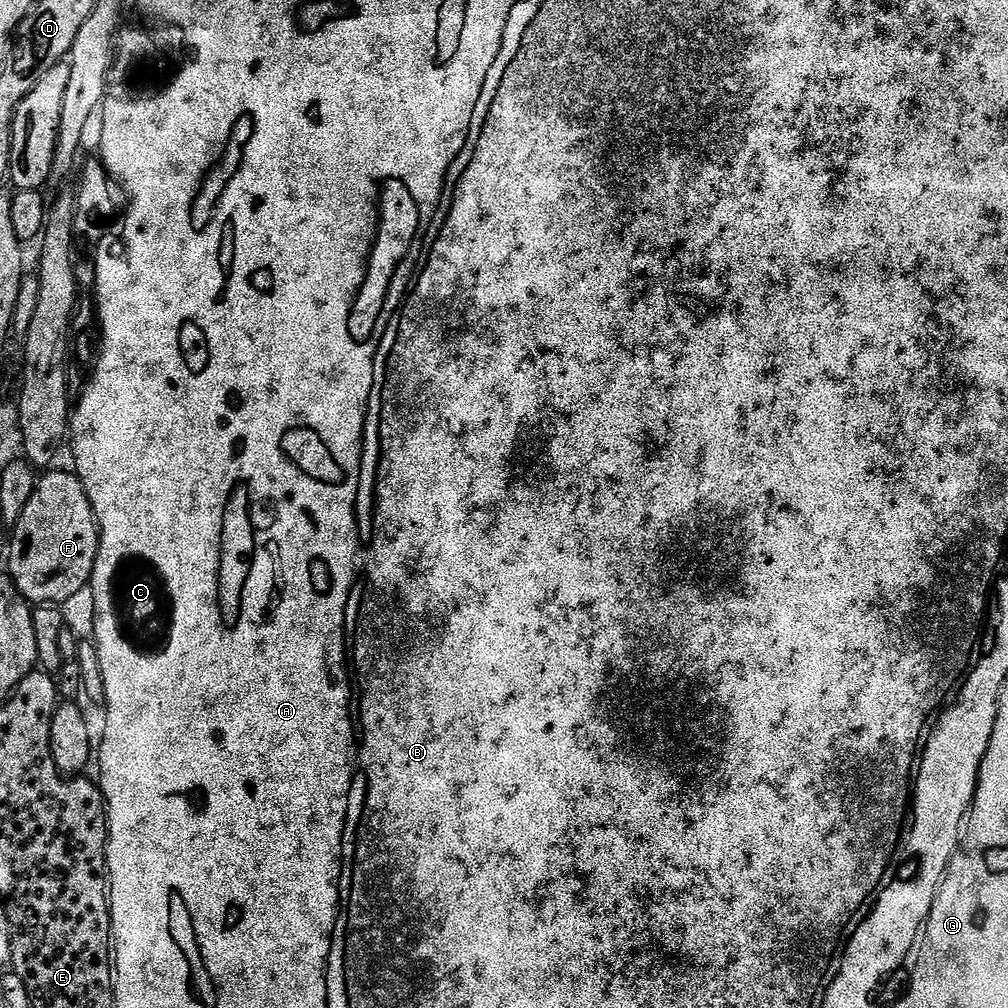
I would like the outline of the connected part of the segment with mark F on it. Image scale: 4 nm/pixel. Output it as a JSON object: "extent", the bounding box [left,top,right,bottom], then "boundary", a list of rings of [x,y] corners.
{"extent":[7,470,100,605],"boundary":[[[48,470],[36,481],[36,488],[26,502],[26,508],[16,524],[11,525],[12,541],[8,544],[7,575],[11,576],[16,589],[24,595],[24,599],[33,605],[59,605],[59,600],[68,600],[80,591],[89,587],[96,555],[100,549],[100,539],[96,529],[96,515],[88,501],[81,477],[68,472],[52,472]]]}

